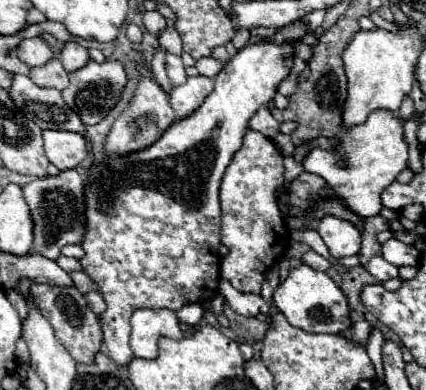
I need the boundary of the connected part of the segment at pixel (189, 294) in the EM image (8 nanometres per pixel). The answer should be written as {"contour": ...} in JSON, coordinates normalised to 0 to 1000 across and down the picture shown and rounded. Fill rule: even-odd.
{"contour":[[[700,49],[667,69],[653,69],[634,95],[577,115],[535,162],[526,162],[521,182],[502,197],[502,233],[441,305],[413,310],[357,377],[291,403],[254,403],[211,433],[211,459],[197,479],[207,592],[192,638],[202,644],[202,659],[188,674],[197,679],[197,695],[225,721],[235,751],[249,767],[254,787],[244,808],[235,808],[235,833],[244,849],[249,905],[272,936],[300,941],[300,931],[315,921],[300,864],[305,813],[319,792],[390,787],[413,797],[437,777],[474,777],[479,767],[493,767],[512,751],[516,459],[545,397],[568,372],[573,341],[582,336],[582,310],[610,274],[638,259],[653,218],[676,197],[685,177],[690,115],[704,110],[723,85],[723,59]],[[291,500],[300,505],[300,515],[268,515],[268,505],[286,510]]]}

